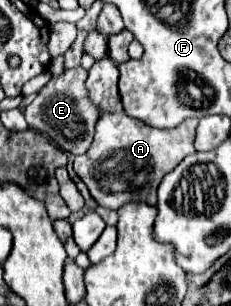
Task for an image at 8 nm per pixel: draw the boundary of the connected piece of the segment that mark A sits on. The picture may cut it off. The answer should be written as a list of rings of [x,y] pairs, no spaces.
[[[126,112],[102,114],[96,122],[96,134],[90,150],[74,158],[74,172],[84,180],[98,206],[118,210],[128,202],[156,204],[156,188],[166,172],[180,160],[194,154],[198,118],[186,118],[170,130],[154,130],[146,122],[130,118]]]

